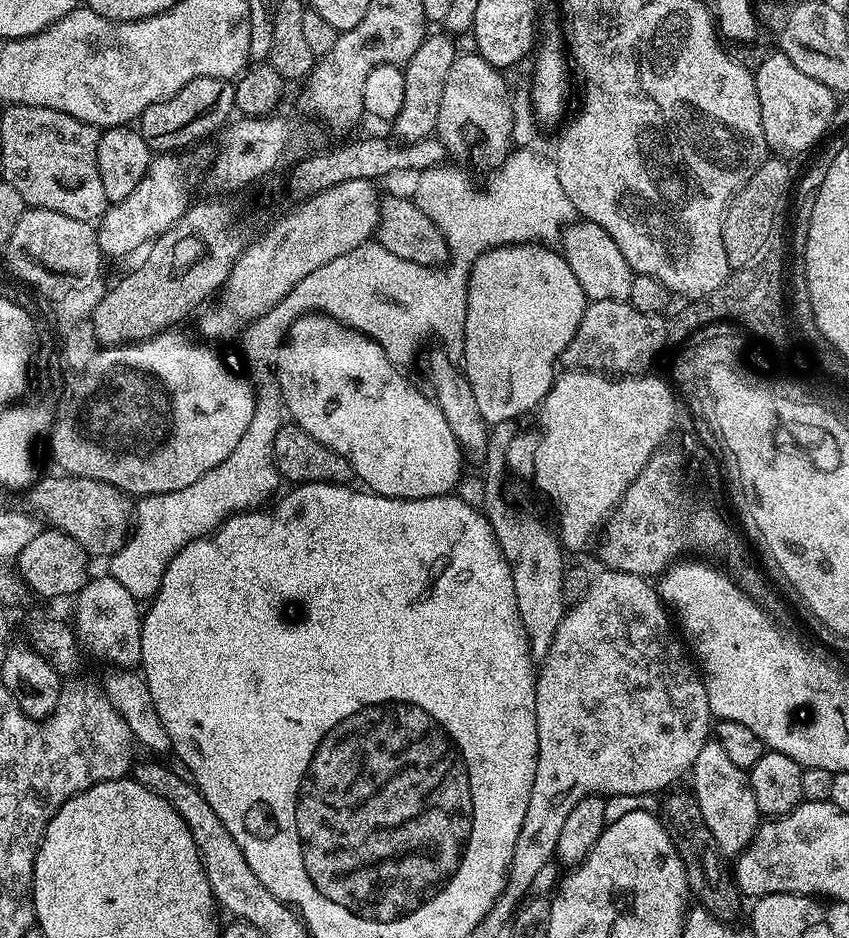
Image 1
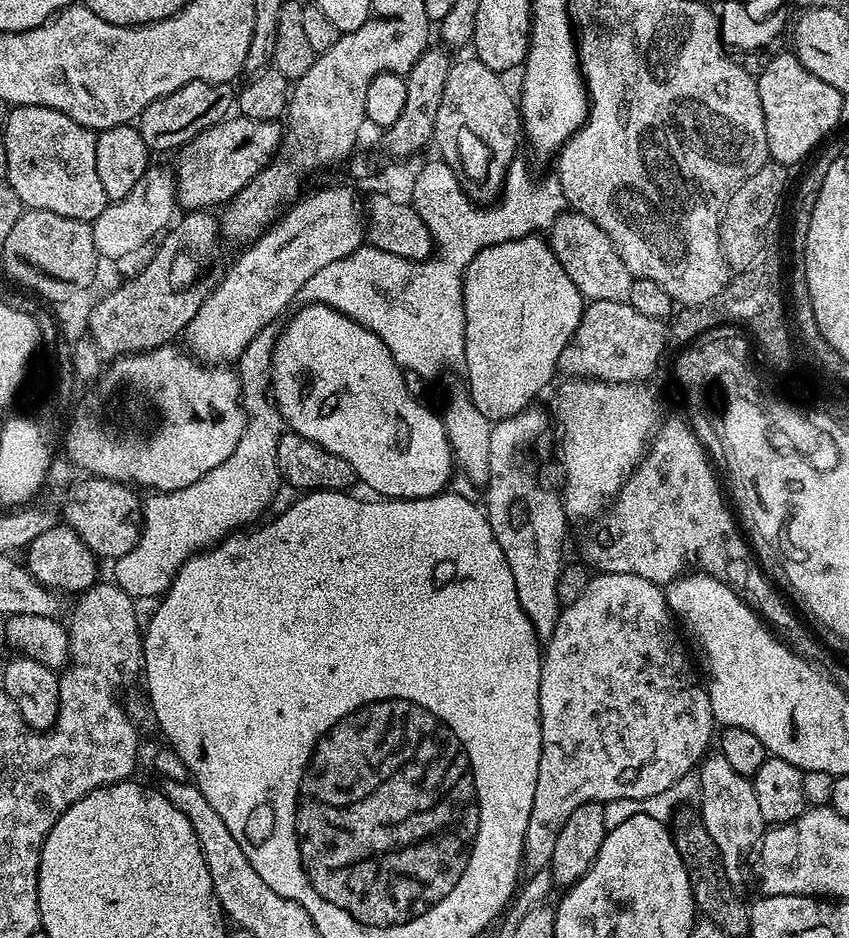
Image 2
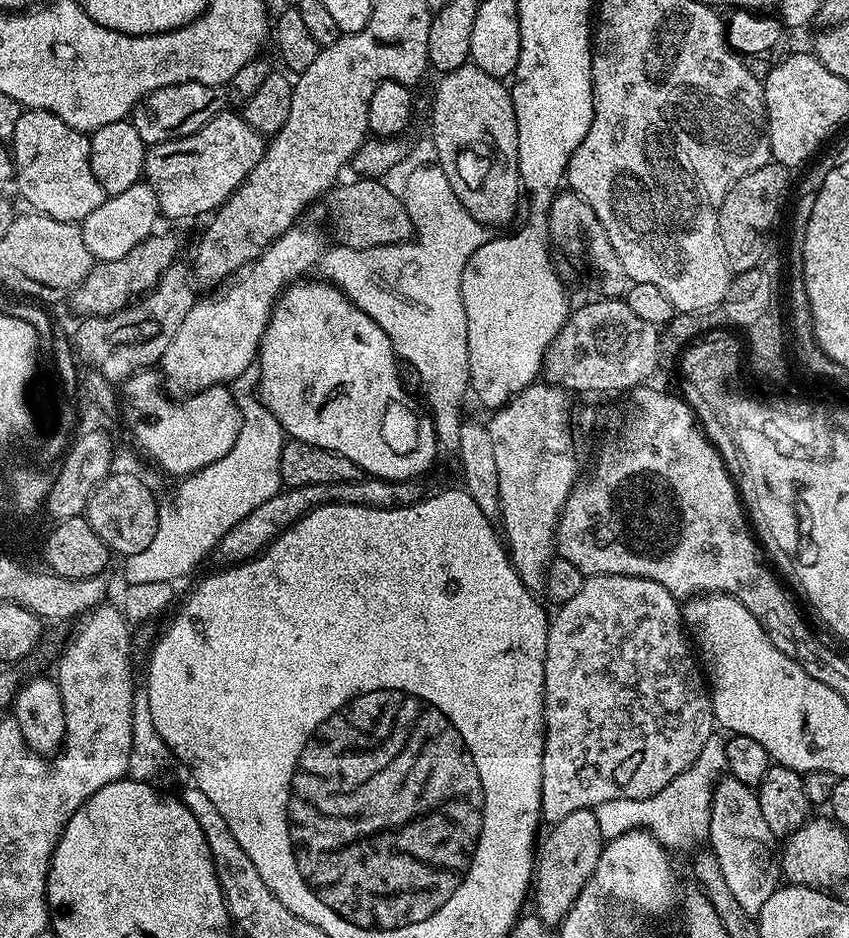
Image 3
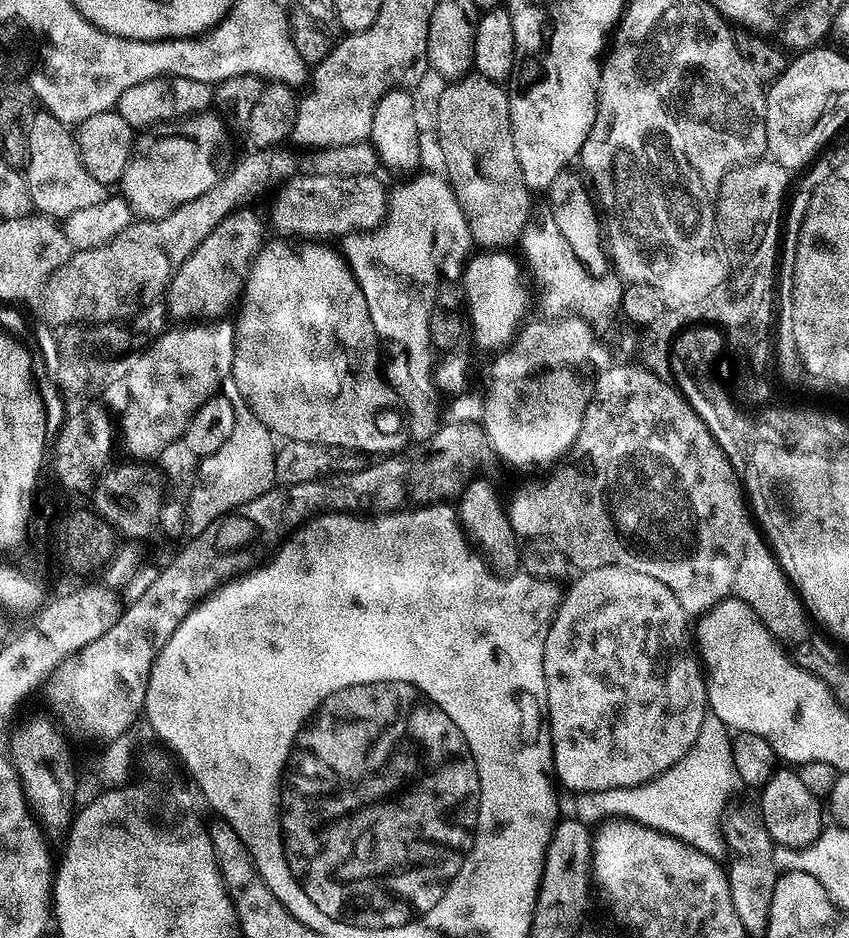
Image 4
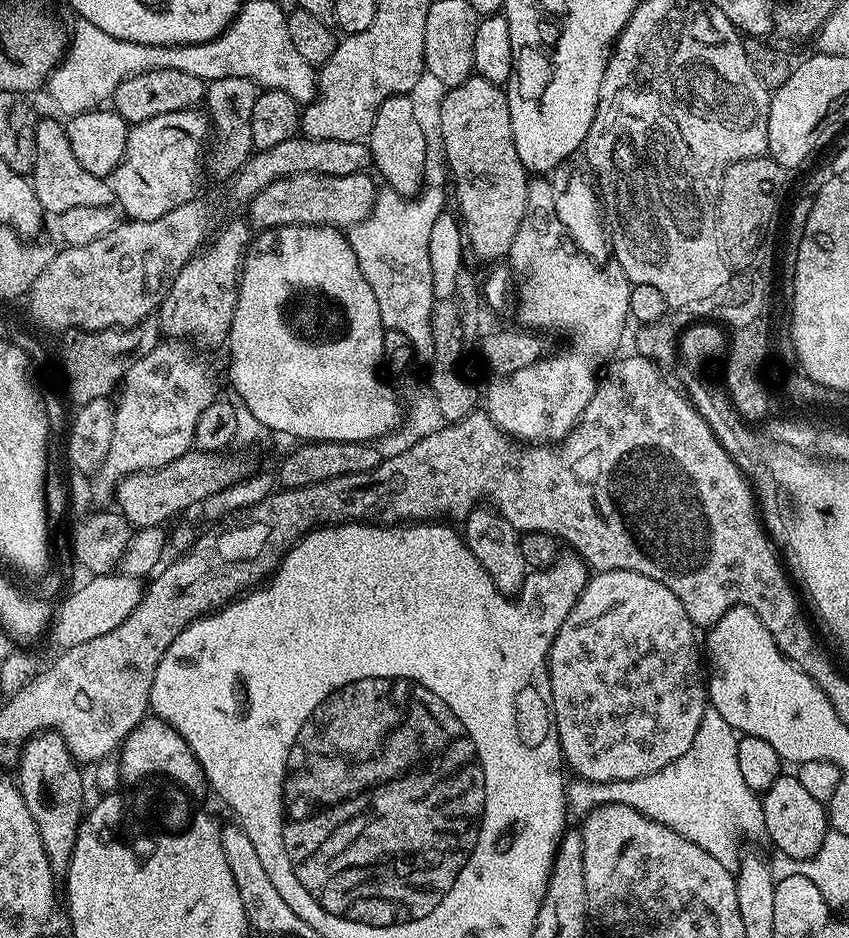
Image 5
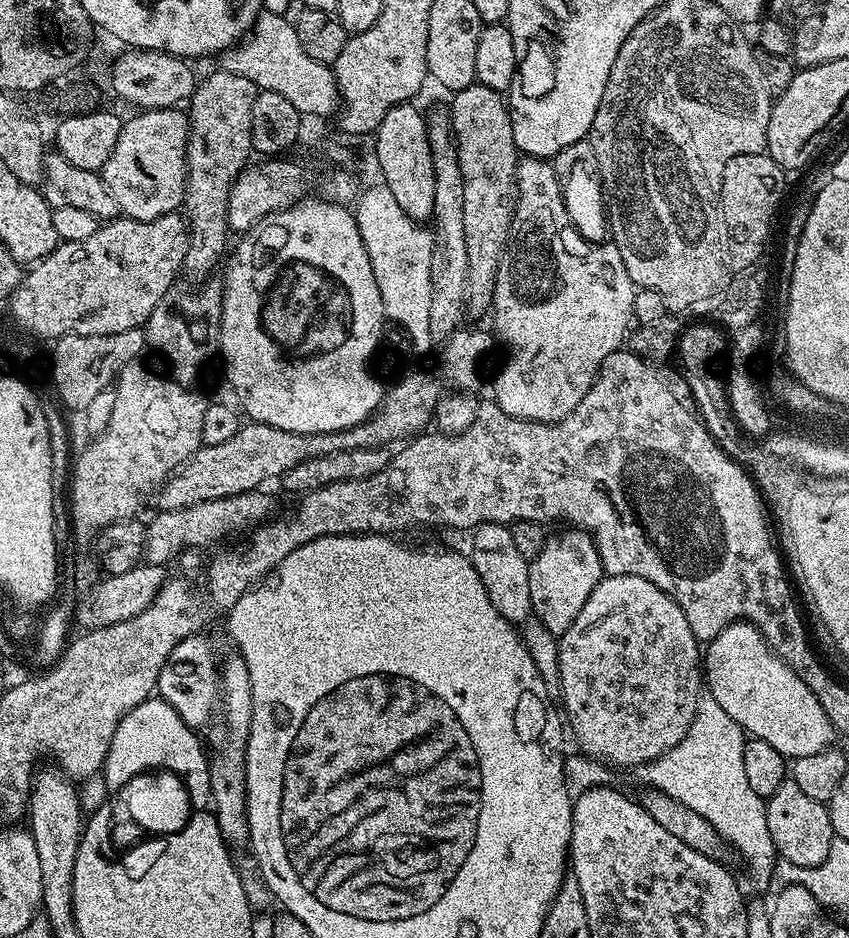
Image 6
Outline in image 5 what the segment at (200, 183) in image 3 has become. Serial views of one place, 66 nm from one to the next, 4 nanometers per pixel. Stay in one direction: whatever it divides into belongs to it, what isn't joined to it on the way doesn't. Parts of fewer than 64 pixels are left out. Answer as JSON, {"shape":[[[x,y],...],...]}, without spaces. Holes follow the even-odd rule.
{"shape":[[[189,110],[186,112],[175,112],[174,114],[158,114],[158,118],[150,118],[146,122],[138,122],[131,125],[128,129],[128,137],[126,138],[126,150],[122,154],[122,162],[110,177],[112,186],[112,195],[115,203],[118,205],[119,211],[123,213],[128,220],[153,220],[154,218],[162,218],[162,214],[170,214],[170,210],[174,210],[178,206],[182,206],[186,201],[193,199],[197,195],[196,187],[200,184],[200,172],[202,176],[202,144],[200,148],[200,140],[207,141],[210,136],[210,121],[203,111]]]}

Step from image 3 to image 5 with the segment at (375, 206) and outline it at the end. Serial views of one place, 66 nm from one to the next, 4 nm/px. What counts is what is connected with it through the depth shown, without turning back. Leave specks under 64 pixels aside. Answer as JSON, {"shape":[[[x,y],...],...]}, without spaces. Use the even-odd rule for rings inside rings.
{"shape":[[[303,172],[284,176],[280,180],[270,182],[264,190],[252,197],[247,205],[248,212],[252,215],[251,223],[257,229],[272,228],[271,230],[289,228],[295,224],[315,224],[337,230],[353,228],[371,214],[376,204],[378,184],[370,177],[368,172],[345,176],[323,176],[317,172]]]}

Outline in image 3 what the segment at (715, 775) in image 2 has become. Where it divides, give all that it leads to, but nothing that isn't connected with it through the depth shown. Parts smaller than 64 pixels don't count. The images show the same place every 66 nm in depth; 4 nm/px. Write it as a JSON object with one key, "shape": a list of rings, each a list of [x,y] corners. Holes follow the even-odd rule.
{"shape":[[[730,775],[716,781],[716,787],[712,789],[712,805],[710,806],[710,830],[707,843],[721,866],[722,875],[727,886],[734,894],[735,901],[746,910],[746,914],[759,917],[762,906],[770,899],[778,887],[778,837],[772,833],[770,826],[766,826],[766,817],[762,814],[762,806],[758,802],[756,792],[738,782]]]}

